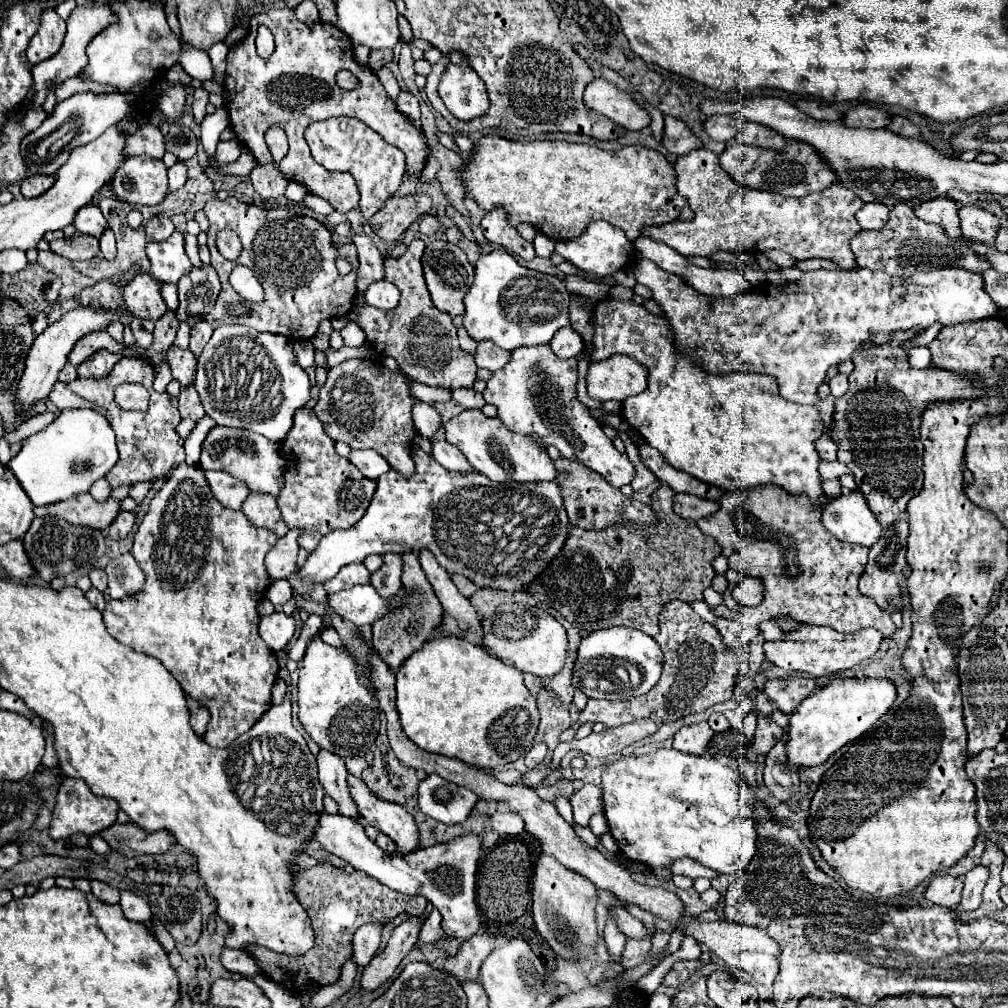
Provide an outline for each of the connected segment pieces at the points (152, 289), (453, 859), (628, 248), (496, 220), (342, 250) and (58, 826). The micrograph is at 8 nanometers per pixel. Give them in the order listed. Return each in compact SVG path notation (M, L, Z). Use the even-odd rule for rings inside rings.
M137 274L125 288L123 288L125 306L137 318L159 320L163 316L163 300L159 292L159 284L149 274Z
M321 812L311 840L319 842L323 850L343 858L355 870L367 872L391 890L427 898L427 902L441 912L441 926L447 936L467 940L481 928L481 916L475 904L475 870L481 856L481 838L477 834L459 836L431 848L419 848L417 852L411 852L411 856L401 856L399 852L385 854L365 836L359 820L345 820L339 814L331 816Z
M597 220L597 222L591 222L585 232L573 240L567 240L567 242L557 242L555 246L555 252L561 254L563 258L567 258L569 262L573 262L577 268L583 268L585 272L593 272L597 276L611 276L615 274L617 270L623 268L631 268L637 261L635 251L631 242L625 238L625 232L621 232L619 228L611 226L609 222L605 220ZM619 252L625 252L625 256L621 256Z
M501 208L485 214L481 220L481 230L489 242L503 246L511 256L519 256L523 260L535 258L533 244L525 242L515 228L509 228L509 222L505 220L505 212L501 212Z
M237 198L227 200L209 200L203 208L209 218L209 250L211 250L211 266L217 270L223 290L219 292L219 300L213 310L207 314L207 322L215 322L213 326L221 326L225 322L241 322L245 326L255 328L257 332L281 334L291 340L311 340L317 334L317 326L325 318L347 316L353 310L355 302L355 270L359 266L355 244L335 244L331 232L311 216L299 216L291 210L265 210L251 204L243 204ZM219 228L233 228L243 242L243 252L235 262L225 260L215 246L215 234ZM343 256L349 260L353 270L347 276L337 272L335 260ZM237 264L251 268L257 280L263 284L265 298L263 304L249 302L247 306L253 310L251 316L245 318L229 318L223 308L229 302L239 302L239 294L229 284L229 272Z
M63 775L61 784L57 788L57 802L55 802L55 808L53 808L49 836L53 840L63 840L63 838L69 838L77 832L85 834L85 836L99 834L101 830L109 828L117 820L117 812L119 812L119 808L117 808L115 800L95 796L83 780L75 780L75 778Z

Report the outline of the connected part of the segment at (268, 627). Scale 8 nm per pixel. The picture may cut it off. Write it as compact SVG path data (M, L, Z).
M273 612L271 616L263 616L259 620L259 636L273 652L281 652L293 638L293 632L295 620L283 612Z

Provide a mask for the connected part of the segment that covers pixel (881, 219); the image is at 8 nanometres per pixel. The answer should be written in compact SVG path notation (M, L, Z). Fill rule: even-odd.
M865 204L857 212L857 222L861 224L863 230L877 230L885 226L889 220L889 208L885 204Z

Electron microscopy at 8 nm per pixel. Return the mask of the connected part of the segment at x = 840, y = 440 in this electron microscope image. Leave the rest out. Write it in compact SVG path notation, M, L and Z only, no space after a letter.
M911 328L897 332L885 344L865 342L853 356L855 370L849 374L849 390L835 400L837 412L831 434L839 446L837 460L851 468L857 488L865 494L867 504L881 526L901 520L913 492L923 488L923 444L919 438L921 414L929 404L977 400L985 396L987 390L981 376L947 372L941 368L911 368L909 352L903 344L921 332L921 328Z

